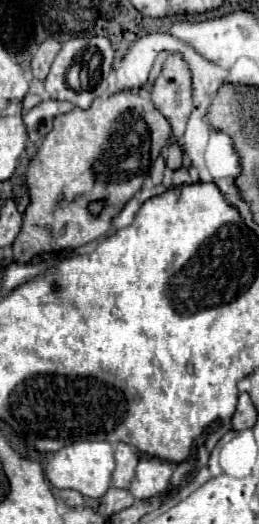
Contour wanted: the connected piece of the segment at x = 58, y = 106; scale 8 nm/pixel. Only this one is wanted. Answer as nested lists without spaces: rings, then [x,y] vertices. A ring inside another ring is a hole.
[[[43,101],[37,107],[33,107],[31,111],[27,111],[23,115],[23,121],[27,125],[27,133],[29,133],[29,141],[31,143],[39,143],[45,133],[49,133],[51,125],[53,125],[53,117],[59,113],[69,113],[75,105],[69,101]]]

